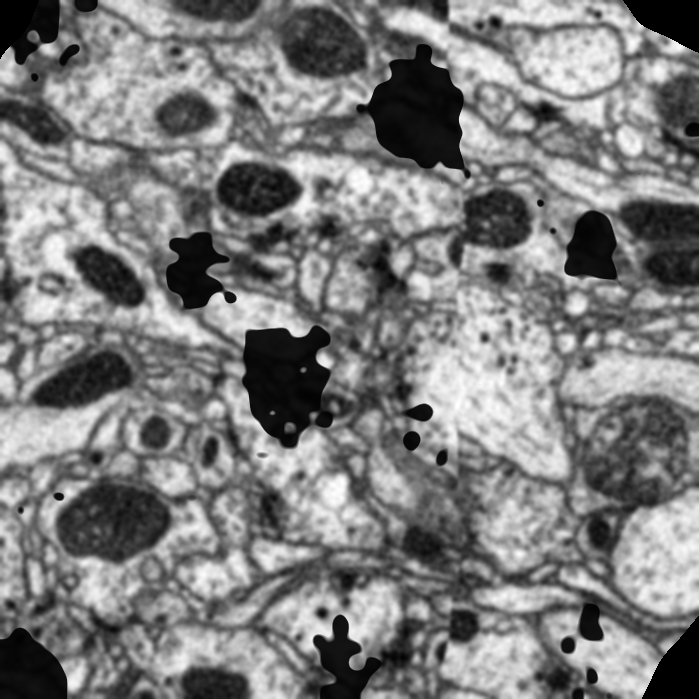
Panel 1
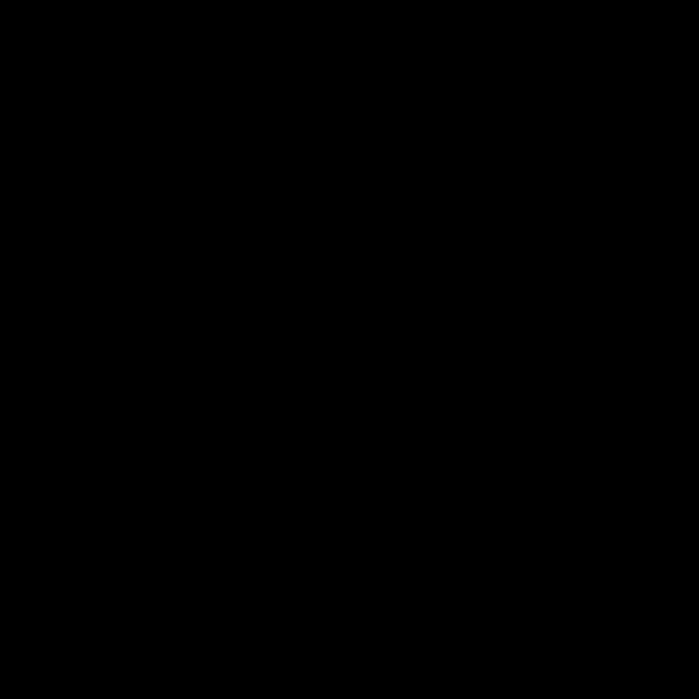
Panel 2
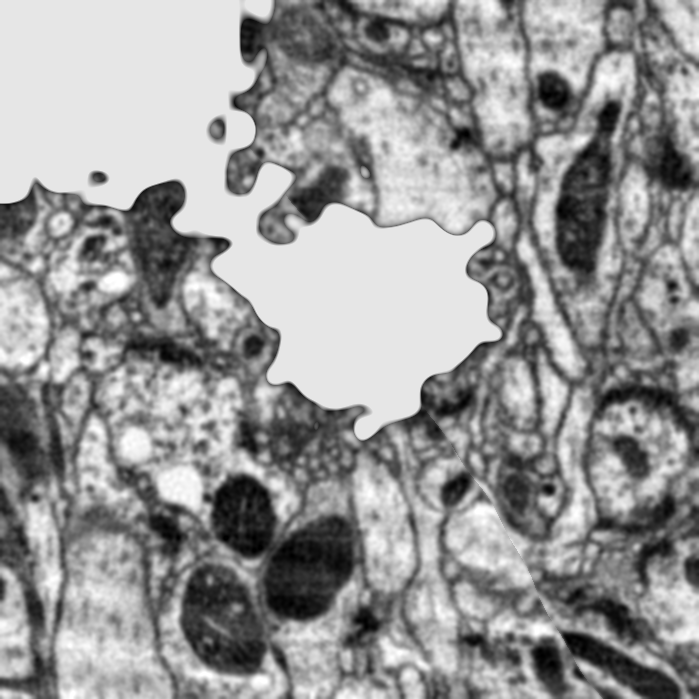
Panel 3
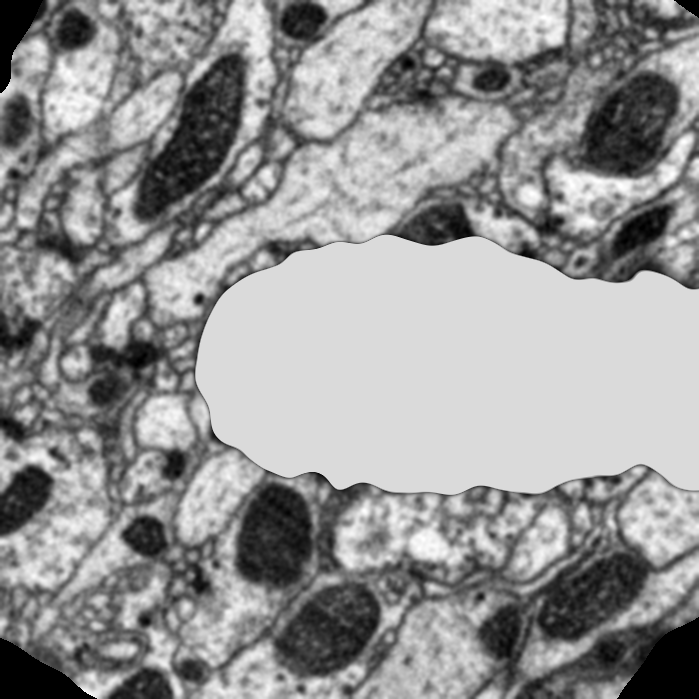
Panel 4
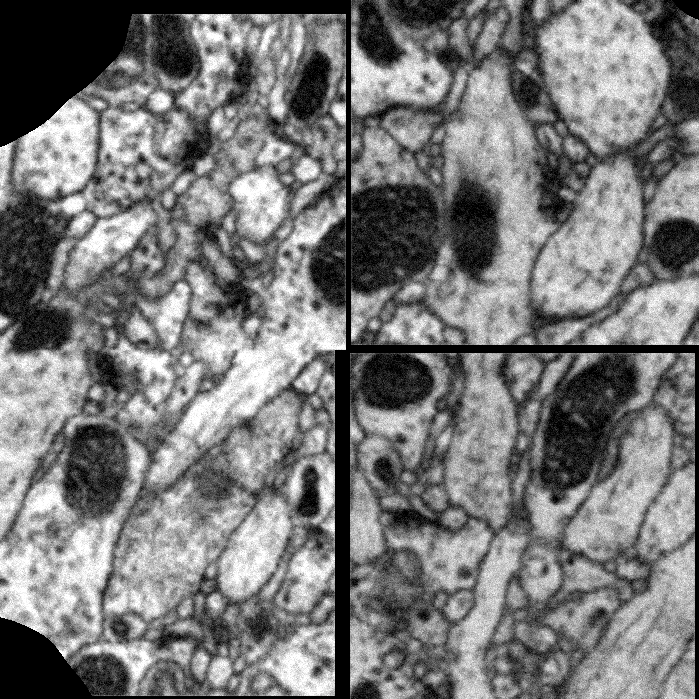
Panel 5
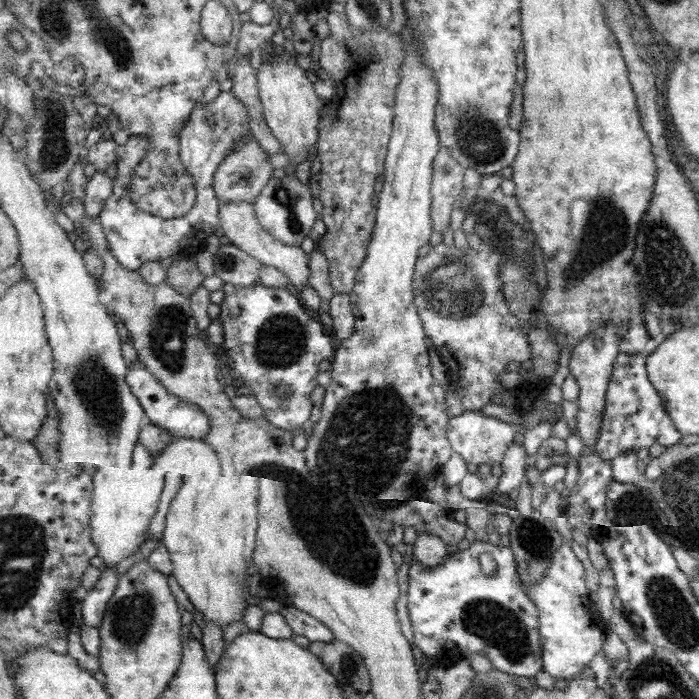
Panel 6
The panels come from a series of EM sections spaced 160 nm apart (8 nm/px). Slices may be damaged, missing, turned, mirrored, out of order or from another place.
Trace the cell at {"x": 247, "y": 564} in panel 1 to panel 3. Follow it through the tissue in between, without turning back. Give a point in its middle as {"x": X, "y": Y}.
{"x": 561, "y": 553}

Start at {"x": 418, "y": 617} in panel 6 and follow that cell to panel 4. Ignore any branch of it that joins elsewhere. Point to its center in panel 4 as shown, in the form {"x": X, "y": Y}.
{"x": 584, "y": 204}

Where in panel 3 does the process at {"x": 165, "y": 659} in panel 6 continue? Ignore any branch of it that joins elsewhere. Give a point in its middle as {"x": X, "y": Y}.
{"x": 562, "y": 25}

